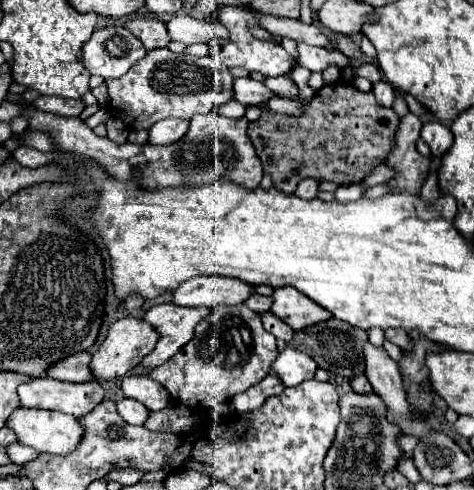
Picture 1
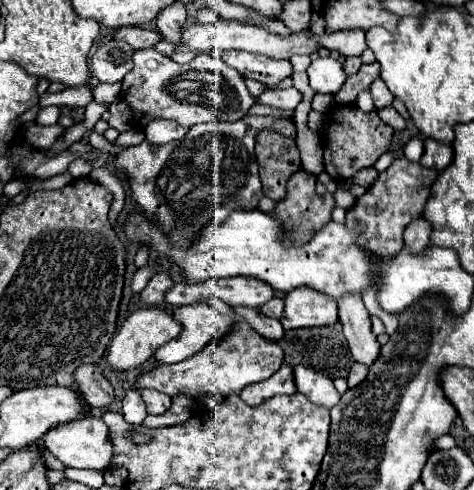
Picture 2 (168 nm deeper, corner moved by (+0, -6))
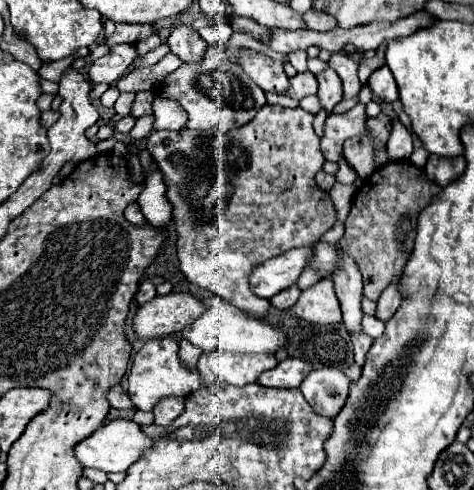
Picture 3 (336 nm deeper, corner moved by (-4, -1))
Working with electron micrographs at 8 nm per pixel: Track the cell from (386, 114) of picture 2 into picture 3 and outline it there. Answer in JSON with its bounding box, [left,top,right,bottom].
[381,103,413,161]

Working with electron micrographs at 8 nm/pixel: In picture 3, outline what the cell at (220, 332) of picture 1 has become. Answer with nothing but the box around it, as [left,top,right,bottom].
[209,351,277,387]

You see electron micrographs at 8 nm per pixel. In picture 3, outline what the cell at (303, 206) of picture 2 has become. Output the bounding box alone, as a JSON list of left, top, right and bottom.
[147,105,335,315]

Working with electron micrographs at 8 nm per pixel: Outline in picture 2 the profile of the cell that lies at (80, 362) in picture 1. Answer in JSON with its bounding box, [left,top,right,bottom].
[73,364,113,406]

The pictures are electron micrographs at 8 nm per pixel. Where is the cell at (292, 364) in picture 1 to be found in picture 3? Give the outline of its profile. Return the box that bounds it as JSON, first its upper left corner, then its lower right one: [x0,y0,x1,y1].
[301,367,351,419]

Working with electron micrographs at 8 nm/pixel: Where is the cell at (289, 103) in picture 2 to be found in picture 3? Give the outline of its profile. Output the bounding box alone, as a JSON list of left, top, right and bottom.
[287,71,317,101]

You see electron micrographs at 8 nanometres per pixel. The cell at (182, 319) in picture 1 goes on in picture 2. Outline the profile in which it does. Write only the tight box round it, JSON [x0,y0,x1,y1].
[155,304,231,364]

